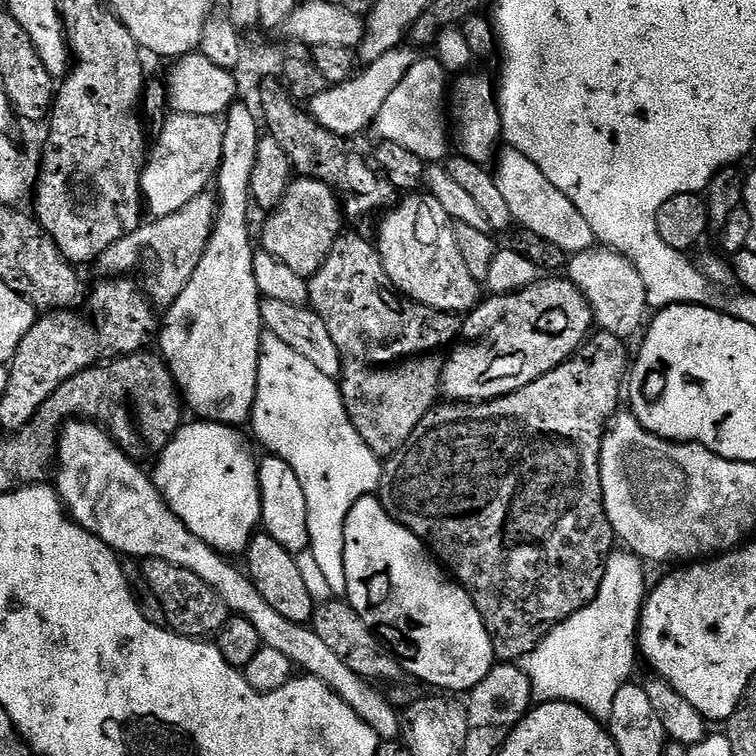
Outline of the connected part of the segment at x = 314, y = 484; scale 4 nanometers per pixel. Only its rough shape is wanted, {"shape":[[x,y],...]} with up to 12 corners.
{"shape":[[260,344],[250,427],[298,474],[309,549],[347,597],[344,523],[381,457],[339,383]]}

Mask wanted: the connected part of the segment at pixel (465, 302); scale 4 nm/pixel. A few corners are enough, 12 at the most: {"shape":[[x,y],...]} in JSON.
{"shape":[[431,194],[383,213],[392,287],[439,312],[471,312],[456,224]]}

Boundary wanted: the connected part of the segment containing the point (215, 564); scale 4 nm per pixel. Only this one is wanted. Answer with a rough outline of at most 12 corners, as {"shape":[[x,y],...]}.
{"shape":[[99,423],[58,437],[70,519],[119,555],[198,575],[265,647],[381,741],[402,716],[311,627],[195,536]]}

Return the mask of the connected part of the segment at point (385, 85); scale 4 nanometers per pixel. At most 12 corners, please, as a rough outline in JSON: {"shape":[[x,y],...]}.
{"shape":[[415,47],[382,54],[345,84],[307,101],[335,136],[373,127],[386,98],[418,59]]}

